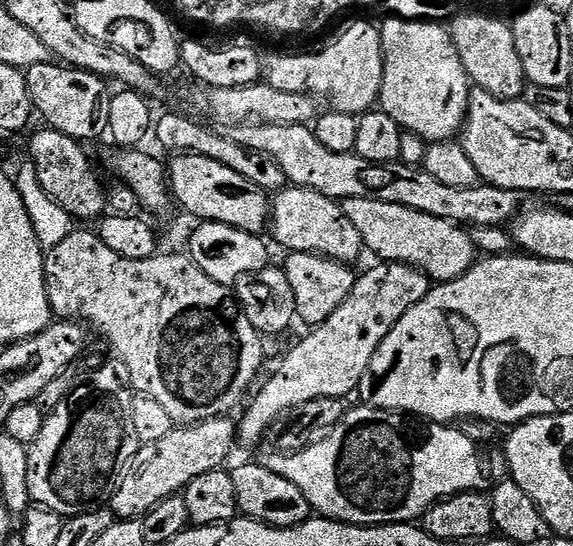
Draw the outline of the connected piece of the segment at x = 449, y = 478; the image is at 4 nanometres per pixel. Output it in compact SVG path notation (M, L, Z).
M349 407L322 439L301 452L267 450L258 456L258 463L266 466L266 470L290 478L290 482L306 494L306 502L310 502L317 517L361 526L412 524L435 506L437 500L463 492L488 492L493 487L492 468L480 457L481 445L466 438L459 426L434 424L403 412L359 407Z

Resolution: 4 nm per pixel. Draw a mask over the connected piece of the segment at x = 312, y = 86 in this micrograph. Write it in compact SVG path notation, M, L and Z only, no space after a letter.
M364 20L350 25L321 52L308 52L305 56L272 56L264 60L263 79L274 86L274 90L306 92L321 101L329 100L335 111L354 117L369 111L379 101L383 77L384 51L380 28Z

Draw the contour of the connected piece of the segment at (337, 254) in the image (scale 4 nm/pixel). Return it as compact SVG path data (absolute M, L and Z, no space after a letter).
M289 186L275 193L270 204L270 232L271 228L273 238L288 252L315 252L317 256L352 266L360 252L365 251L358 230L346 218L343 207L309 188Z

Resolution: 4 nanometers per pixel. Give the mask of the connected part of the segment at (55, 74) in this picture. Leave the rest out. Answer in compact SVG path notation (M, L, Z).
M53 62L30 66L26 69L26 75L35 115L41 116L47 127L81 142L96 140L108 132L112 96L108 92L109 85L93 72L84 72L80 68L69 68L63 63Z

